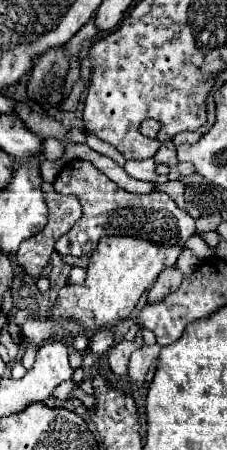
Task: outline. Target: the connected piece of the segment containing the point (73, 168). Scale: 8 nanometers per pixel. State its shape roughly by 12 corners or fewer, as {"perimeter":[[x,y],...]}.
{"perimeter":[[89,161],[53,187],[81,219],[55,245],[91,255],[107,235],[183,245],[195,219],[167,193],[129,193]]}

